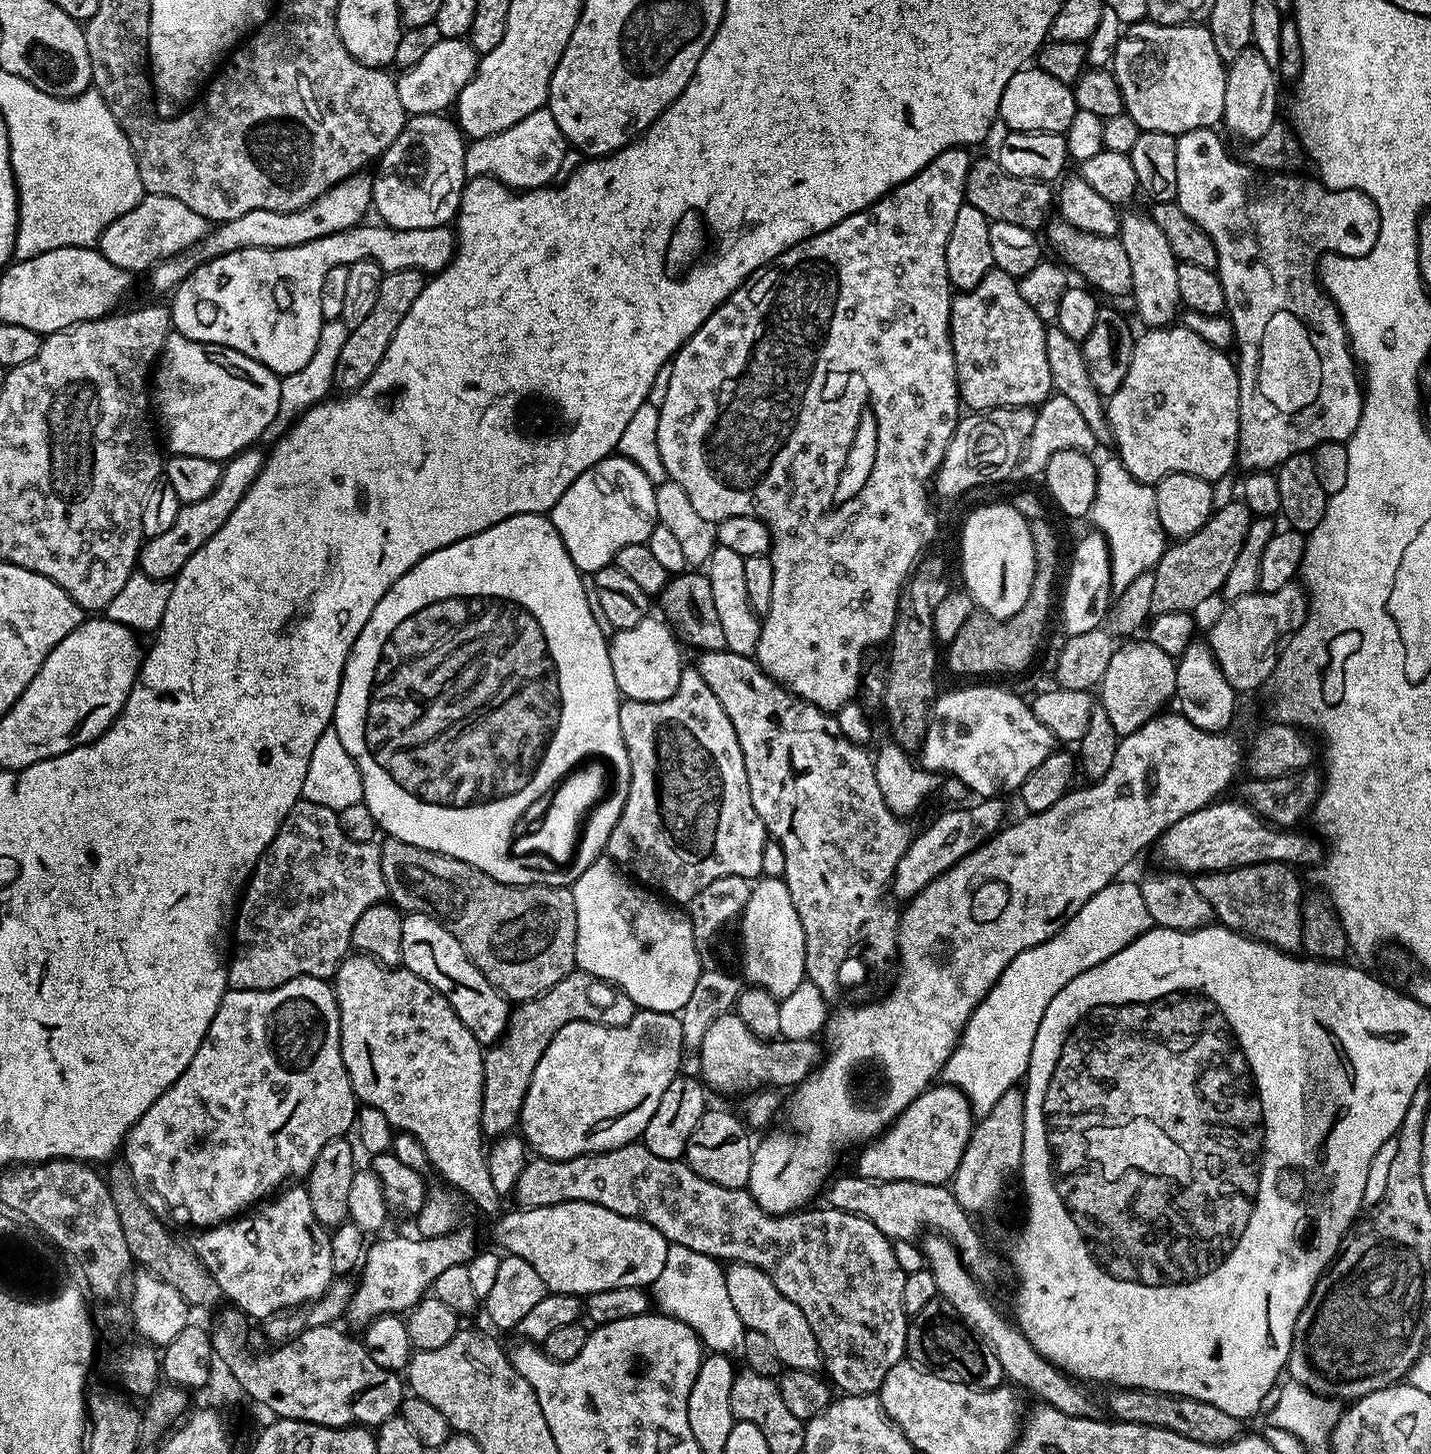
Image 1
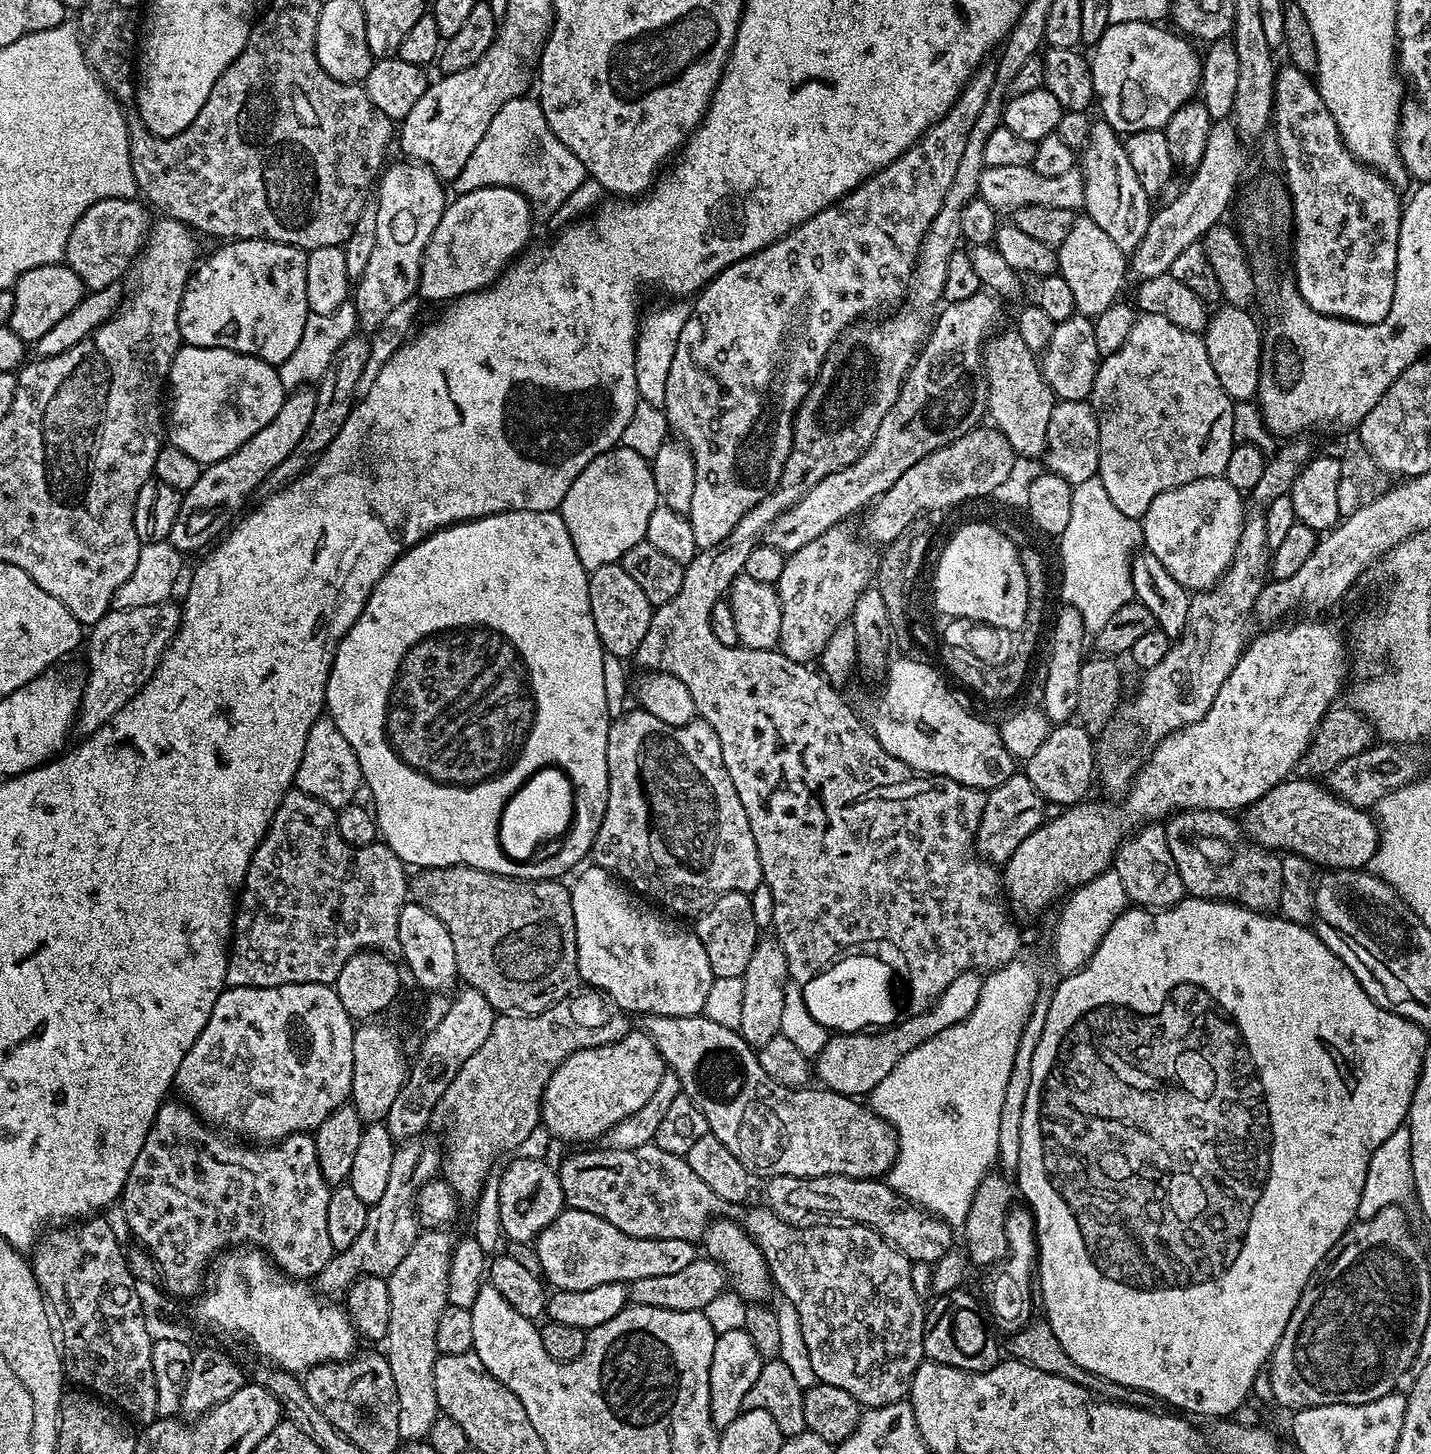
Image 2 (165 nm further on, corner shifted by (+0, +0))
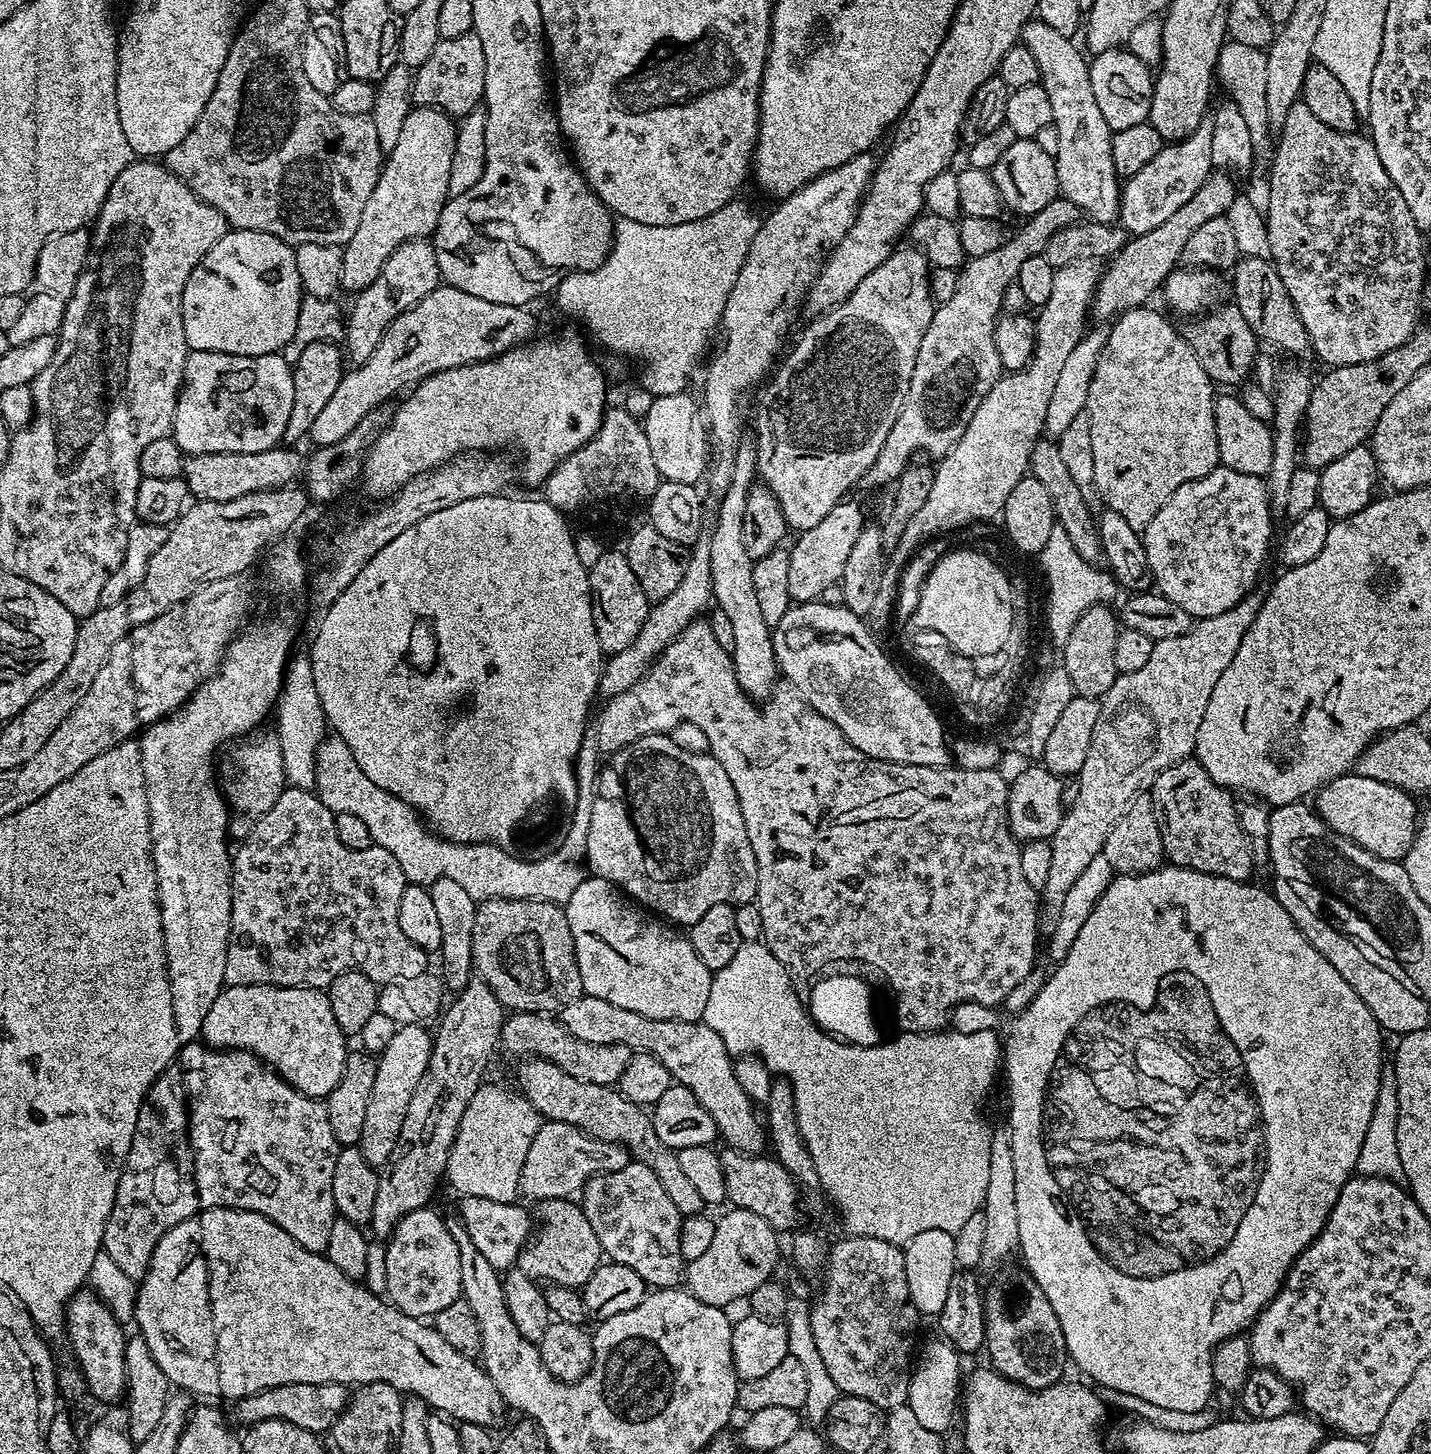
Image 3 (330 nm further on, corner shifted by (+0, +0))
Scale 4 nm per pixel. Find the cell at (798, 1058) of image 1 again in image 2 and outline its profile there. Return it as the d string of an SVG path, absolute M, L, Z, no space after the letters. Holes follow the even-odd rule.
M963 971L950 982L950 986L925 1012L911 1013L908 1019L897 1021L889 1028L869 1032L866 1030L845 1033L833 1033L814 1060L814 1072L823 1087L843 1096L862 1098L871 1095L873 1089L886 1078L894 1066L910 1050L916 1049L922 1042L929 1041L935 1034L950 1026L964 1021L974 1007L982 990L984 976L981 971Z

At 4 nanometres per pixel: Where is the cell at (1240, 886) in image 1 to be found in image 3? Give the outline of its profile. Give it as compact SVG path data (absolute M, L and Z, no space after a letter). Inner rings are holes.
M1195 760L1171 764L1152 783L1152 804L1156 807L1165 857L1177 868L1192 868L1211 876L1251 881L1254 857L1252 847L1240 825L1237 801L1229 789L1216 784Z

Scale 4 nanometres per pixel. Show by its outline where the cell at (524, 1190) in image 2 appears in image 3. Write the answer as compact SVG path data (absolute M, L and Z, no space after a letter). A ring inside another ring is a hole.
M571 1199L539 1201L540 1220L544 1225L541 1228L539 1225L528 1243L520 1249L518 1268L537 1282L580 1290L600 1267L602 1253L590 1222L586 1222L583 1207L579 1203L572 1203L576 1202Z

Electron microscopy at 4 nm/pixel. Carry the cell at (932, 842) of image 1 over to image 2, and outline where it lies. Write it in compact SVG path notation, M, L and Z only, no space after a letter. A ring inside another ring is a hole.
M1014 774L1006 782L991 789L986 795L986 806L982 810L982 822L978 822L976 831L976 851L983 859L1003 866L1008 863L1010 854L1022 846L1025 838L1030 838L1038 826L1046 819L1046 801L1034 790L1034 782L1030 782L1027 774Z

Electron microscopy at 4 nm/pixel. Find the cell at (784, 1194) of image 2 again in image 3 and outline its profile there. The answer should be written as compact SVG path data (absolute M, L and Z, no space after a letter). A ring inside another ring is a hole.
M735 1150L720 1152L720 1161L726 1174L728 1200L737 1208L745 1208L758 1218L766 1218L770 1226L777 1230L795 1229L800 1220L802 1192L796 1180L775 1158L768 1154L745 1154Z

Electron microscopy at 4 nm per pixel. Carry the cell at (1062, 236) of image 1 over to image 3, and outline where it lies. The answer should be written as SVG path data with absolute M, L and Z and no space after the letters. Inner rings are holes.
M1221 306L1201 315L1197 320L1200 321L1190 325L1188 332L1186 328L1186 339L1194 350L1198 362L1202 362L1202 370L1206 370L1213 385L1240 383L1243 385L1252 372L1252 363L1256 360L1258 338L1254 330L1246 326L1246 318L1242 318L1242 310L1234 306Z

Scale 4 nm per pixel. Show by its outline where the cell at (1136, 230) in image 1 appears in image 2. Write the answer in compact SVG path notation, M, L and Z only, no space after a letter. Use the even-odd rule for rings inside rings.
M1093 123L1088 144L1082 149L1082 171L1084 173L1083 211L1122 249L1131 254L1146 238L1146 228L1150 226L1154 211L1153 201L1142 190L1142 182L1130 166L1130 158L1124 149L1124 140L1108 124Z

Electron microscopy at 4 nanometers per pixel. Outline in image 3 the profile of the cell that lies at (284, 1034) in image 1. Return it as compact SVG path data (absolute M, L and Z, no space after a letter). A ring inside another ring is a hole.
M273 984L225 987L214 998L214 1006L210 1006L210 1014L206 1014L200 1027L200 1036L210 1048L252 1053L279 1072L287 1084L313 1098L326 1098L338 1086L350 1051L349 1041L334 1019L334 1010L330 1010L327 991L319 988L279 988Z

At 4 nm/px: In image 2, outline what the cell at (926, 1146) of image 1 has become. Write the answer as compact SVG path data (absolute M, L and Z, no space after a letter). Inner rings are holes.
M647 1014L639 1017L639 1027L654 1042L654 1046L658 1046L658 1050L662 1054L665 1065L674 1074L678 1074L680 1079L680 1090L683 1095L690 1098L690 1102L694 1102L694 1106L698 1106L698 1110L702 1110L702 1114L708 1123L708 1131L711 1135L718 1138L718 1142L722 1142L722 1146L726 1146L726 1150L730 1150L730 1154L734 1154L734 1158L738 1158L738 1162L742 1162L742 1166L749 1174L756 1172L763 1178L771 1178L773 1176L793 1176L794 1178L822 1178L823 1176L849 1176L850 1178L858 1178L859 1180L870 1180L873 1178L883 1177L892 1169L892 1163L896 1160L896 1131L888 1125L888 1123L880 1116L872 1111L871 1107L864 1108L859 1099L843 1096L840 1093L832 1092L830 1089L817 1086L805 1086L803 1088L787 1088L778 1082L774 1082L770 1078L770 1074L766 1074L766 1070L762 1070L762 1066L758 1062L756 1052L751 1044L746 1043L740 1037L739 1031L734 1028L727 1028L718 1022L714 1022L706 1015L698 1016L649 1016Z

